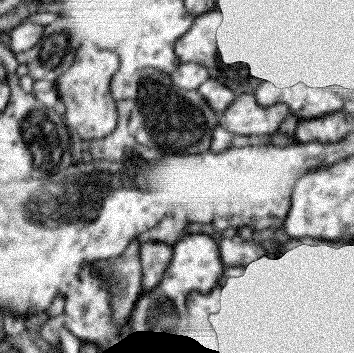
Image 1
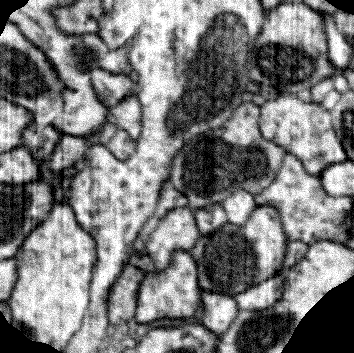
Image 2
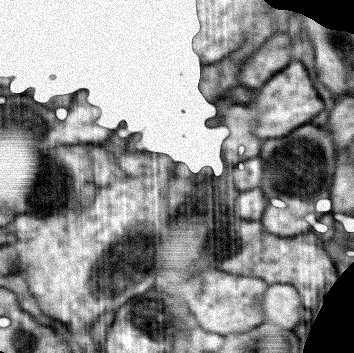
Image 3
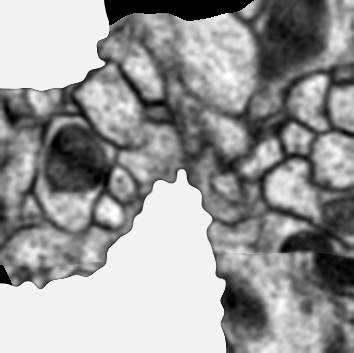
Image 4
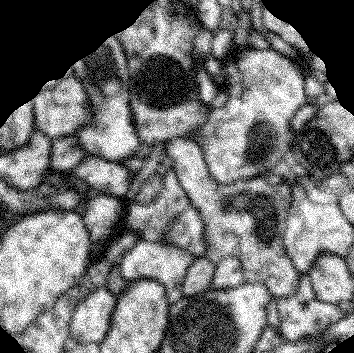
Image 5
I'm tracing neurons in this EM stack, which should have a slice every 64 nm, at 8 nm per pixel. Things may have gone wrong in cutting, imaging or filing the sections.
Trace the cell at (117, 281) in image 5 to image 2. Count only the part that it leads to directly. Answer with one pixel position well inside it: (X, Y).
(142, 262)

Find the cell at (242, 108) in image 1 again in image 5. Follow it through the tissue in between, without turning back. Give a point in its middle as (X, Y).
(165, 263)

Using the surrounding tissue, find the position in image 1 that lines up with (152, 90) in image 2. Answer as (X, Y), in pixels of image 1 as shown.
(137, 213)

